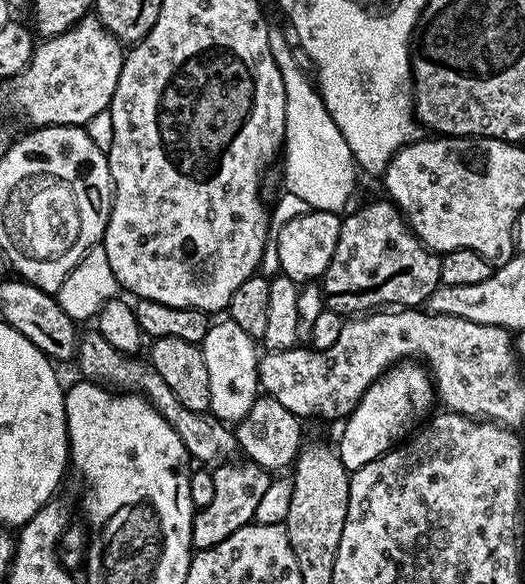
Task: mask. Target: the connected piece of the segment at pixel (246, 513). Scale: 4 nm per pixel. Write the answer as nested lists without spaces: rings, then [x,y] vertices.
[[[250,462],[235,463],[220,463],[211,472],[214,485],[213,502],[198,509],[193,522],[191,543],[196,549],[202,550],[217,546],[217,542],[225,542],[225,538],[229,538],[229,534],[233,534],[245,525],[252,523],[255,519],[257,506],[260,505],[265,490],[272,482],[272,473],[266,472],[261,466]]]

